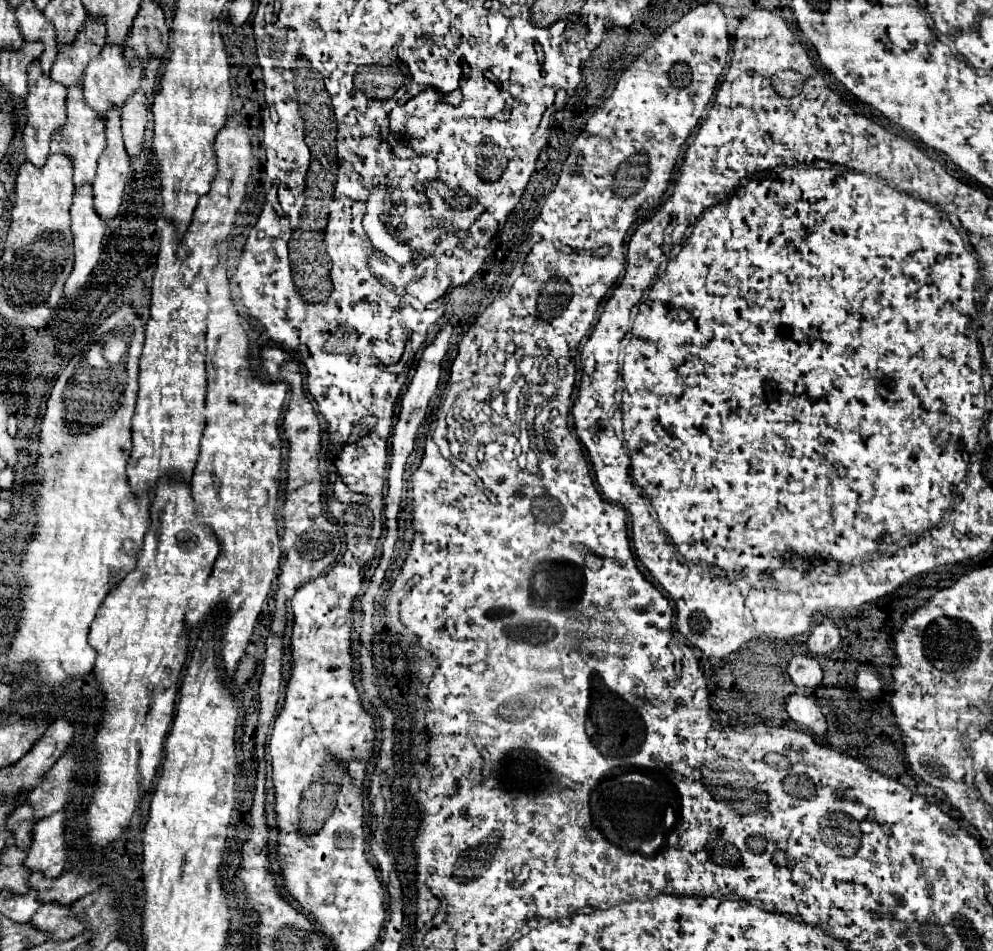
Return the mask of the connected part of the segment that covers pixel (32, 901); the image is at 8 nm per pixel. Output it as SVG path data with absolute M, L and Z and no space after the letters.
M33 890L23 896L11 894L11 920L13 922L29 922L31 916L37 912L37 908L39 908L37 894Z

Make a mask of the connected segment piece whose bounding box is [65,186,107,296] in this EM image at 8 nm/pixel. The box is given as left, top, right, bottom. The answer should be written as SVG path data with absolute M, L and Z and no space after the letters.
M75 190L71 204L71 232L73 232L73 248L75 248L75 266L65 282L65 296L73 296L79 292L93 268L99 262L103 250L103 236L107 224L95 214L93 208L93 190Z

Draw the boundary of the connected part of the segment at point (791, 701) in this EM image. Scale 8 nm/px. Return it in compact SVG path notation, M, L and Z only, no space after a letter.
M791 694L791 698L787 698L787 714L791 716L791 720L797 726L809 728L811 734L815 734L815 736L827 734L825 716L821 714L821 710L813 698L809 698L805 694Z

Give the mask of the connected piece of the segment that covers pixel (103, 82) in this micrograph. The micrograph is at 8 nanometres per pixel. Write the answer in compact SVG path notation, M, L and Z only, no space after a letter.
M105 46L99 54L99 58L91 60L85 78L83 78L83 96L87 104L101 116L105 116L111 108L123 108L125 102L139 90L141 84L141 66L131 66L123 58L123 50L111 50L111 46Z

